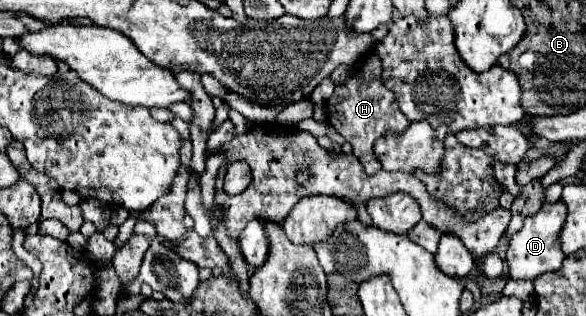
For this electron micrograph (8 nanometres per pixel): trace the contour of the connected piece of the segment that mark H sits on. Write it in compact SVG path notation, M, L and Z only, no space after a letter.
M370 51L354 75L346 79L346 83L338 85L332 99L328 101L328 123L352 145L354 155L366 169L366 173L380 171L378 157L374 155L374 141L382 137L386 131L404 131L410 121L402 111L398 111L398 101L394 99L394 93L386 89L382 83L382 63L374 51Z

